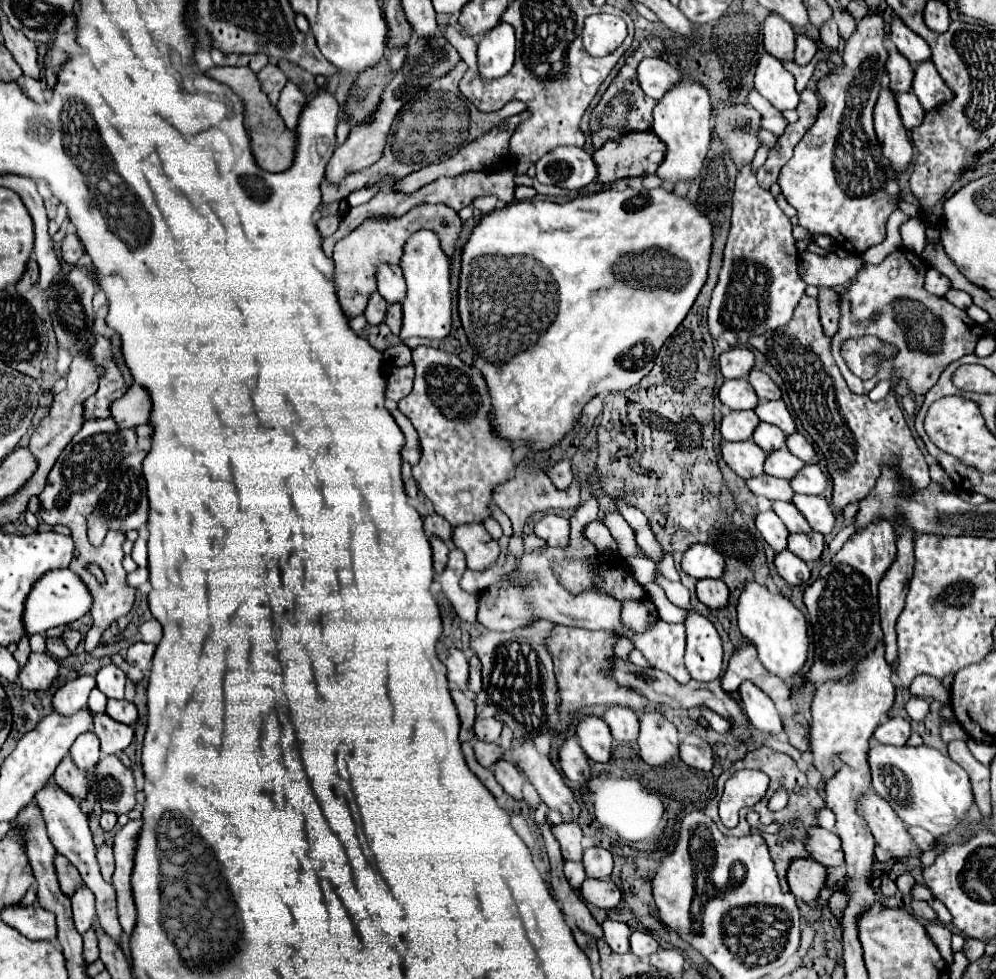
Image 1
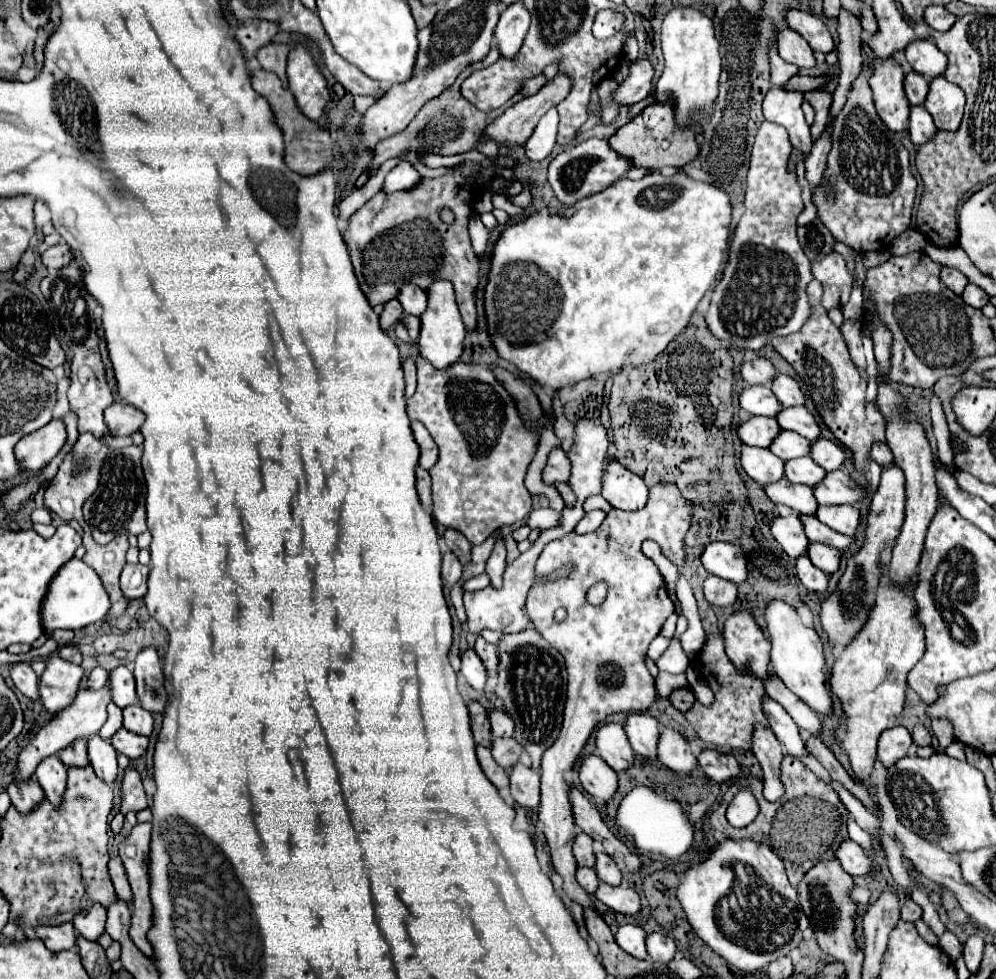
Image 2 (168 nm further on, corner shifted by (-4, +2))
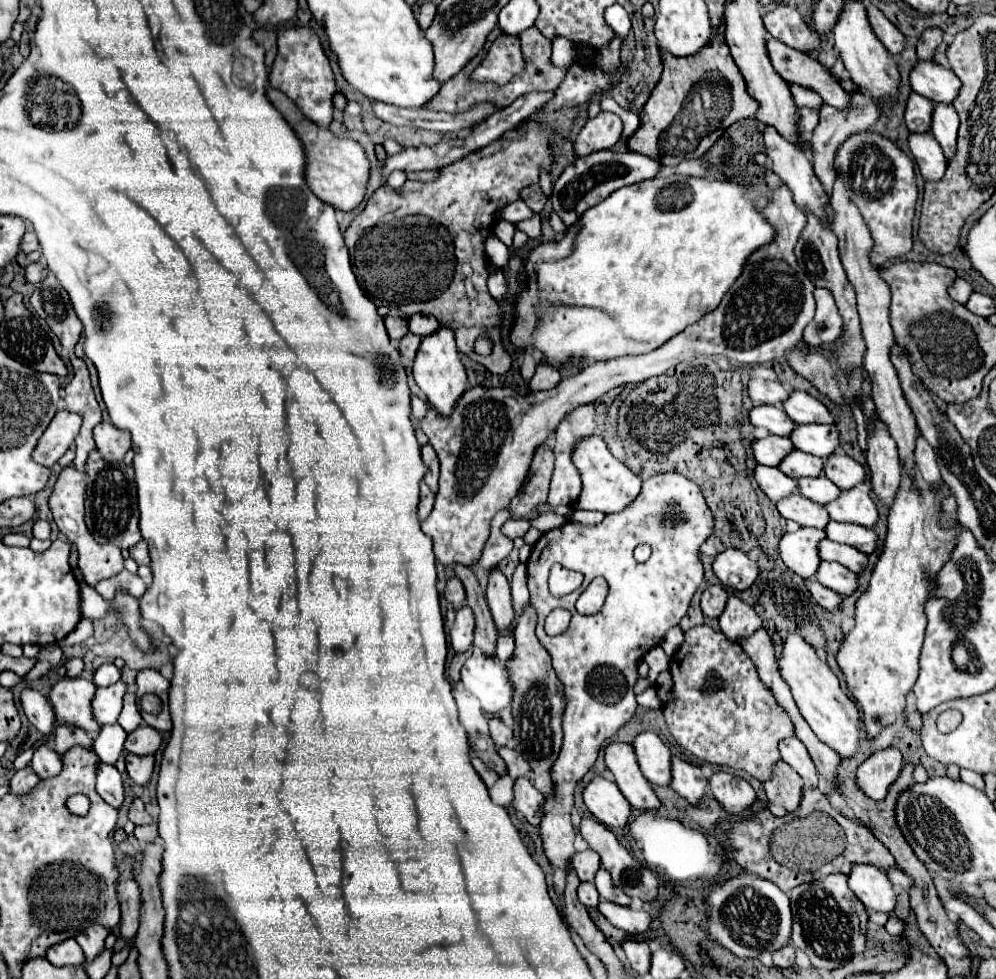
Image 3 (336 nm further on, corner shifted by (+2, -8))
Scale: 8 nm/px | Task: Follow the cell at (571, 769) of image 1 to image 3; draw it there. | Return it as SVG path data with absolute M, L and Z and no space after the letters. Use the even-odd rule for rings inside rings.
M595 777L583 791L583 799L593 817L609 829L623 829L631 819L631 805L619 787L605 777Z

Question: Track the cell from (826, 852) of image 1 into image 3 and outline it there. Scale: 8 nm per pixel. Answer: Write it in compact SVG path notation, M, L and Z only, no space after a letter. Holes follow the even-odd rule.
M853 865L849 887L871 911L891 913L895 909L897 895L893 891L893 885L887 873L873 865Z

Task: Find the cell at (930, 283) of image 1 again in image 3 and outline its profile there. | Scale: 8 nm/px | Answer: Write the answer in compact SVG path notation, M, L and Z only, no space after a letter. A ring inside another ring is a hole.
M955 279L955 283L949 287L949 295L951 295L955 301L963 303L963 305L969 301L971 293L973 293L973 285L971 285L969 281L965 281L965 279Z

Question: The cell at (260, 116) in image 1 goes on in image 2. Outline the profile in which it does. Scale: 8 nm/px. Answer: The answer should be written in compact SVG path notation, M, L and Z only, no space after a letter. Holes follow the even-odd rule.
M253 69L249 71L249 77L251 77L251 85L253 89L259 93L259 95L265 95L269 105L271 105L271 111L273 111L273 119L277 123L277 127L281 129L283 133L283 139L285 139L285 163L291 171L299 173L299 175L313 175L313 173L319 173L323 167L331 165L335 161L333 157L333 141L329 139L329 131L317 127L317 123L309 121L295 105L295 99L291 95L291 91L283 89L279 77L271 71L265 71L265 69Z

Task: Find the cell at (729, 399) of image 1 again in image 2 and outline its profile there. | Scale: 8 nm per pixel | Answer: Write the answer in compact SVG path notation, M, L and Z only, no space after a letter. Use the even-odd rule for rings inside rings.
M747 385L739 393L739 405L751 415L767 415L775 417L781 411L781 403L775 399L771 389L767 385Z

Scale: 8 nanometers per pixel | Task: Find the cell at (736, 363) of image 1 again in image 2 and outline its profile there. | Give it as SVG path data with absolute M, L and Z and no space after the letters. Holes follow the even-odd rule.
M757 357L753 361L741 363L741 377L745 385L769 385L775 377L773 365L765 357Z

